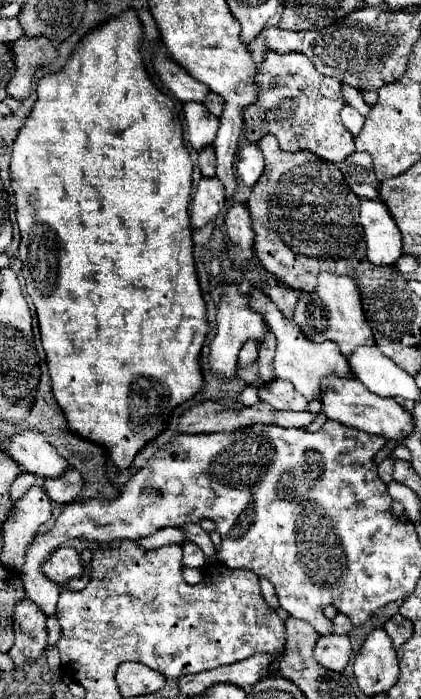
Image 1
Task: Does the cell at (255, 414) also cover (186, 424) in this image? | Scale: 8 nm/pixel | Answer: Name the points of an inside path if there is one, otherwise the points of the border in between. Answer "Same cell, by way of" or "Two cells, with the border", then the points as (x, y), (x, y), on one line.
Same cell, by way of (187, 421)

